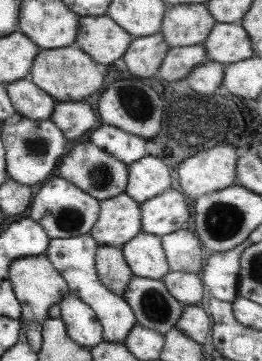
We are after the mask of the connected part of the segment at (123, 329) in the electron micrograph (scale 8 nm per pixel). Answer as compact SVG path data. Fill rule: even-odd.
M89 233L79 234L72 238L52 238L49 239L44 256L65 280L67 290L78 296L84 304L92 307L101 324L103 340L123 344L129 330L135 325L135 316L122 297L112 294L97 279L94 266L96 247L97 244Z

